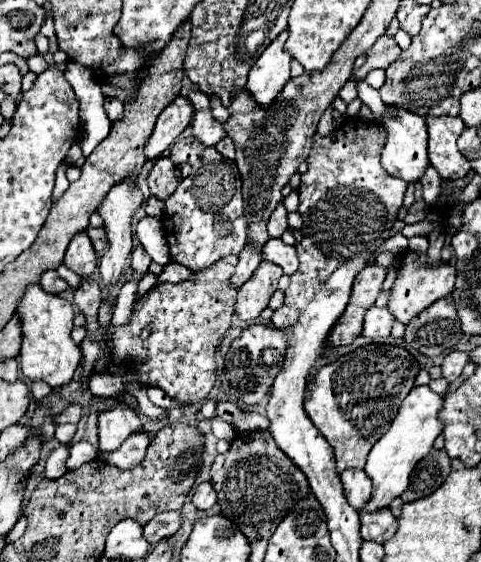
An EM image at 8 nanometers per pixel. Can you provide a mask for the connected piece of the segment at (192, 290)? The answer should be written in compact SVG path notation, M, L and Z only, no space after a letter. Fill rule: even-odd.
M227 255L225 259L213 263L213 267L191 273L191 277L183 283L157 285L135 303L129 325L109 325L109 329L113 331L111 337L101 331L97 321L97 311L101 307L101 287L97 281L85 279L79 285L79 289L75 291L75 305L79 303L77 309L87 319L87 331L91 335L105 337L111 359L121 359L123 363L127 359L133 359L127 369L137 375L139 383L161 387L179 405L201 403L207 399L209 391L215 385L215 353L221 337L231 327L231 317L235 311L237 289L229 287L229 275L233 275L235 265L237 255ZM79 299L95 301L81 307ZM145 327L151 329L151 335L147 339L141 339L139 333Z

